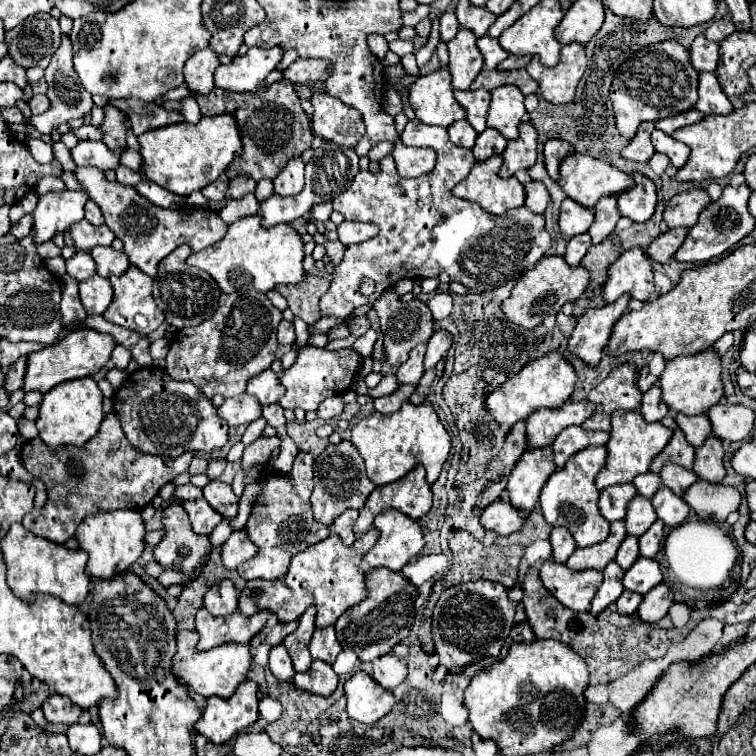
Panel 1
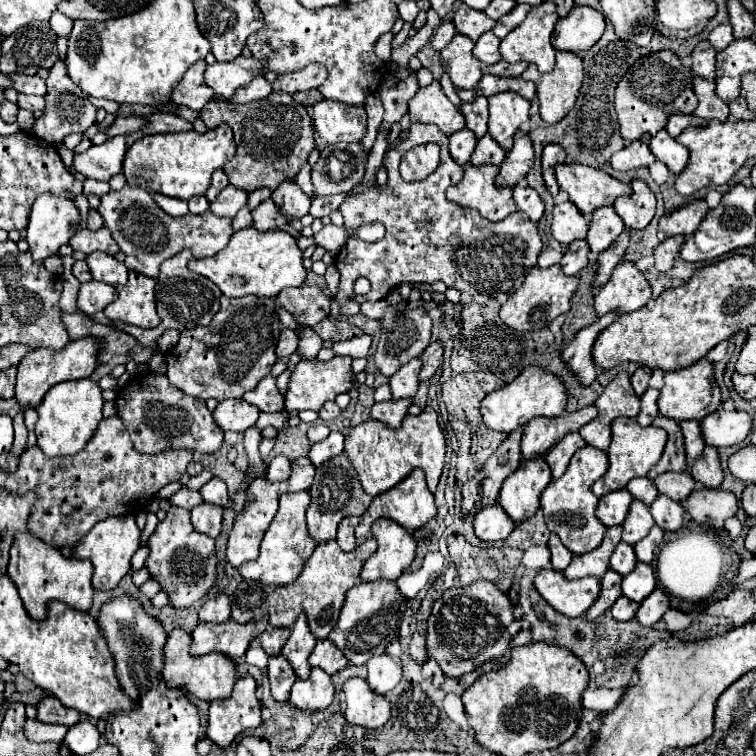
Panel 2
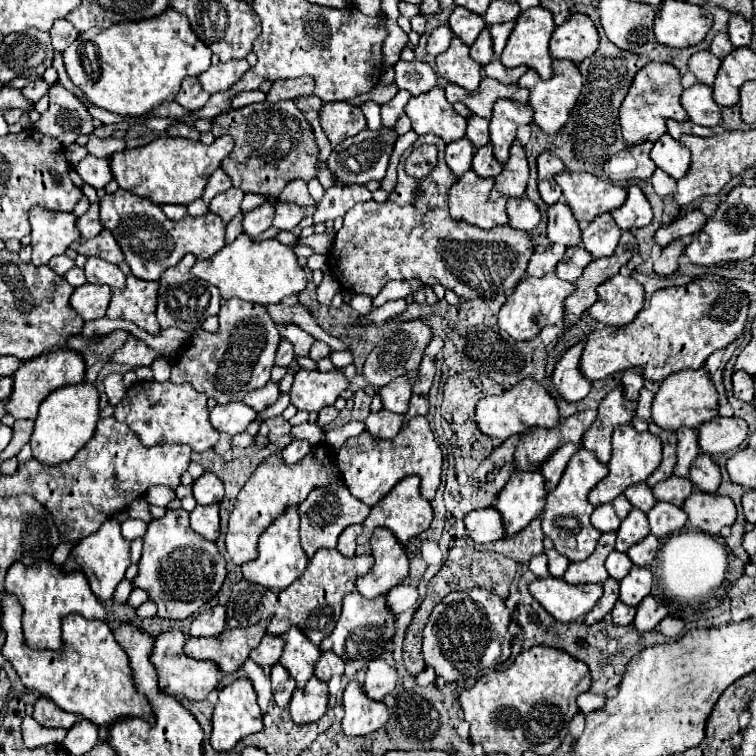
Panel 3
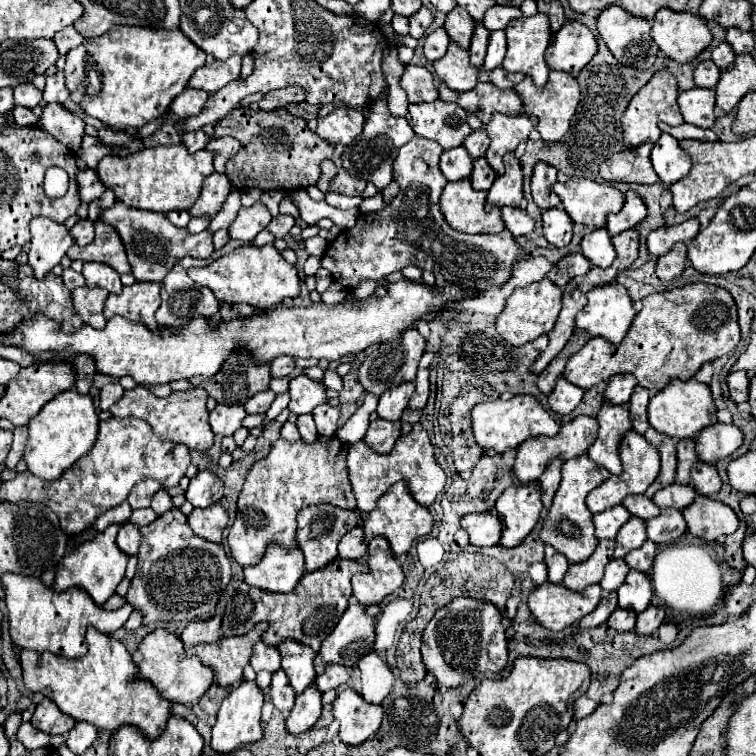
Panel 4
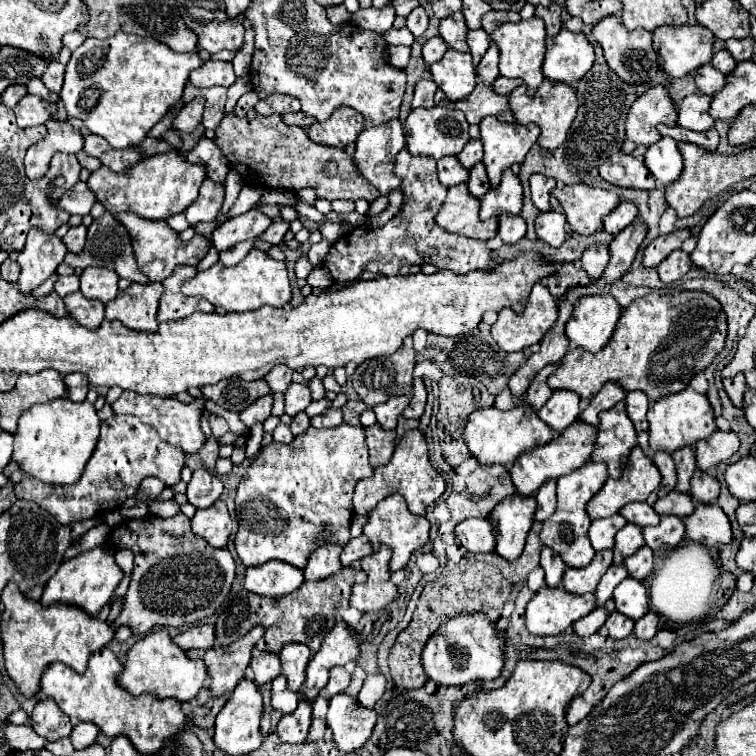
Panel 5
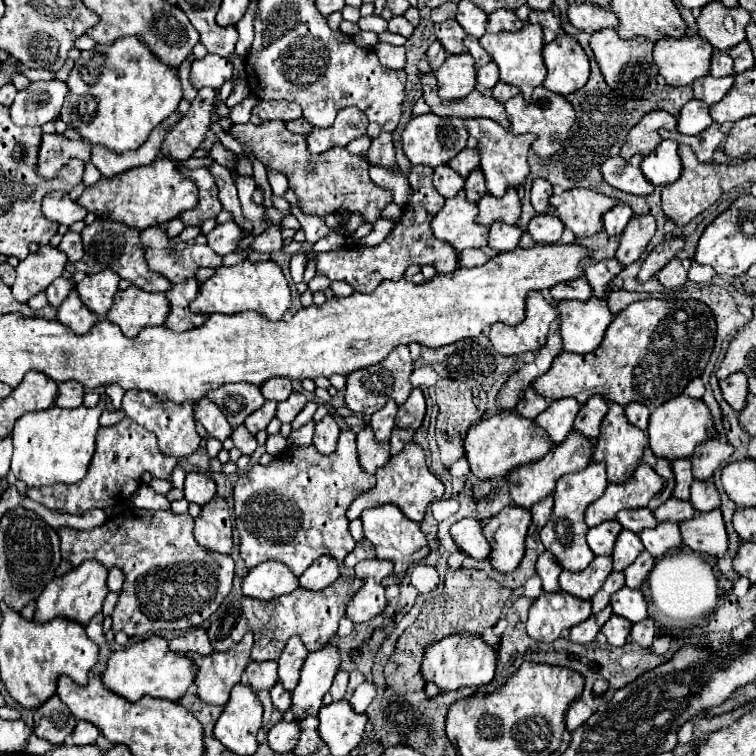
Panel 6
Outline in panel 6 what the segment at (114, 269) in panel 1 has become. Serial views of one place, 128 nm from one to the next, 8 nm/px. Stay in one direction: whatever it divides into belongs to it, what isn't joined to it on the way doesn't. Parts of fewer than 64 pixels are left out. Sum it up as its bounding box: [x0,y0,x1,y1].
[76,270,120,316]

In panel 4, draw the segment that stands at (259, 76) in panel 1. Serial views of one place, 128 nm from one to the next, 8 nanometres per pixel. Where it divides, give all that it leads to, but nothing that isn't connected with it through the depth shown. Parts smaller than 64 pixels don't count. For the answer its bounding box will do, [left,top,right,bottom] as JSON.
[188,56,242,92]

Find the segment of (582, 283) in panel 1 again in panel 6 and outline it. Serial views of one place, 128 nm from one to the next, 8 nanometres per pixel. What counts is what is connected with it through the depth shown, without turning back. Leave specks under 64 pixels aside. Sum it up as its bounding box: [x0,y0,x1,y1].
[488,290,556,356]

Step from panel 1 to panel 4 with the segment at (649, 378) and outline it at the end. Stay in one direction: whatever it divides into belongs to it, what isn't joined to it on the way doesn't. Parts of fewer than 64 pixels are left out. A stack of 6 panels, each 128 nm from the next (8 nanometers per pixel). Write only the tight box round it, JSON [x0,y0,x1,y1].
[604,374,638,404]

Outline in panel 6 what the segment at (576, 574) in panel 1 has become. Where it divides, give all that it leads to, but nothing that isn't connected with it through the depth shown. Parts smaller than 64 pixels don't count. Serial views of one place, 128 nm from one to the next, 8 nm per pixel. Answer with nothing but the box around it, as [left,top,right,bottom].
[526,590,590,642]

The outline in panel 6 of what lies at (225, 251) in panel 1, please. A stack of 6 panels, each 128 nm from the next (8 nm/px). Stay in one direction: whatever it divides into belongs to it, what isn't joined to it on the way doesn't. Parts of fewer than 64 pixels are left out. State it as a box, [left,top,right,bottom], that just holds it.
[190,260,290,320]

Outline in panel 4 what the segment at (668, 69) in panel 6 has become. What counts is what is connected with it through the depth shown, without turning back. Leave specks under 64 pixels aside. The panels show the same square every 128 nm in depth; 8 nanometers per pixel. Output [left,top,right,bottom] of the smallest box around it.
[652,8,712,64]

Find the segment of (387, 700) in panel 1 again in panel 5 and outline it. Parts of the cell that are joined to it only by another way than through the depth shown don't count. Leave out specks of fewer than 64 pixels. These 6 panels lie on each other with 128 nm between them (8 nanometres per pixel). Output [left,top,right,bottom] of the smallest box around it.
[326,692,376,752]

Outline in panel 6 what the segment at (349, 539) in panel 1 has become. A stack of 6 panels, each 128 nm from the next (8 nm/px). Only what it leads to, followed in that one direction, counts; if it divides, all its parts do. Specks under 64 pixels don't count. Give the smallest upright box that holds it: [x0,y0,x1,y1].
[344,540,376,568]

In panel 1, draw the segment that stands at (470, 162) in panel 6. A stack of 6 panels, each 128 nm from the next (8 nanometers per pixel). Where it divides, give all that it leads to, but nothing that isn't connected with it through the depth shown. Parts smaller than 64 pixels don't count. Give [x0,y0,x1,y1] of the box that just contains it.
[454,88,490,132]

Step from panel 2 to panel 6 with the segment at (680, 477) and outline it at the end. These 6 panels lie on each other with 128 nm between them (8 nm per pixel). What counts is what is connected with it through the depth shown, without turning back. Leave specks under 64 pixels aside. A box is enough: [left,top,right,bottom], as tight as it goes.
[654,496,696,522]

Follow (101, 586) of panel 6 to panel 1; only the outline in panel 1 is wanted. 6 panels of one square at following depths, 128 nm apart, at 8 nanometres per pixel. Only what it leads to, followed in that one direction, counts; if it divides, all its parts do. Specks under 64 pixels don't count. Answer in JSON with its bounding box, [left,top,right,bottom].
[76,510,146,578]

